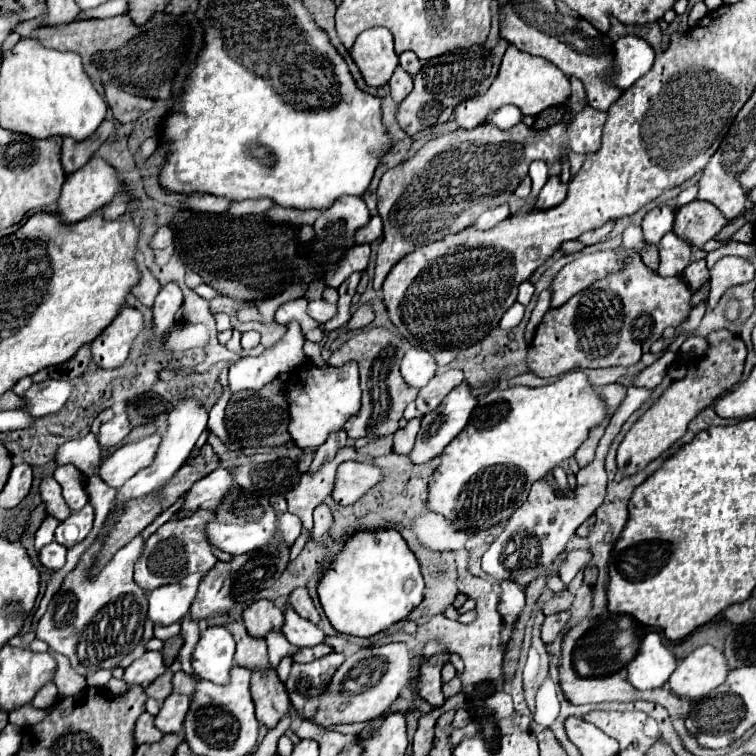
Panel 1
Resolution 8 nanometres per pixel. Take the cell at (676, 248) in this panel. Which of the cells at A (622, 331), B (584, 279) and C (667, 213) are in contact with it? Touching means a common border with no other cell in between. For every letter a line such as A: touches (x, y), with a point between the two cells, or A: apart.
A: touches (667, 276)
B: apart
C: touches (663, 236)

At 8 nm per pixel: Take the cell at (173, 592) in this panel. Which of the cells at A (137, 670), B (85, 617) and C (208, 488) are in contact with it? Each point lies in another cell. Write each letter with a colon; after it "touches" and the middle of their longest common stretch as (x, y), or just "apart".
A: apart
B: touches (147, 604)
C: apart

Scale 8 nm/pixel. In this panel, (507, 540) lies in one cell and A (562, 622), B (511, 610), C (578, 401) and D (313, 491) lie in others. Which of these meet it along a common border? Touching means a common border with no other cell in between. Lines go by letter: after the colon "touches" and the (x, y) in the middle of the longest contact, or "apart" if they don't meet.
A: apart
B: touches (514, 582)
C: touches (527, 495)
D: apart

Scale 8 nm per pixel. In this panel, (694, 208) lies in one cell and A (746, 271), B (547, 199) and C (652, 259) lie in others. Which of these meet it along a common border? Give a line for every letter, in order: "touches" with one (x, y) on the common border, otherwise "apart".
A: apart
B: apart
C: apart

